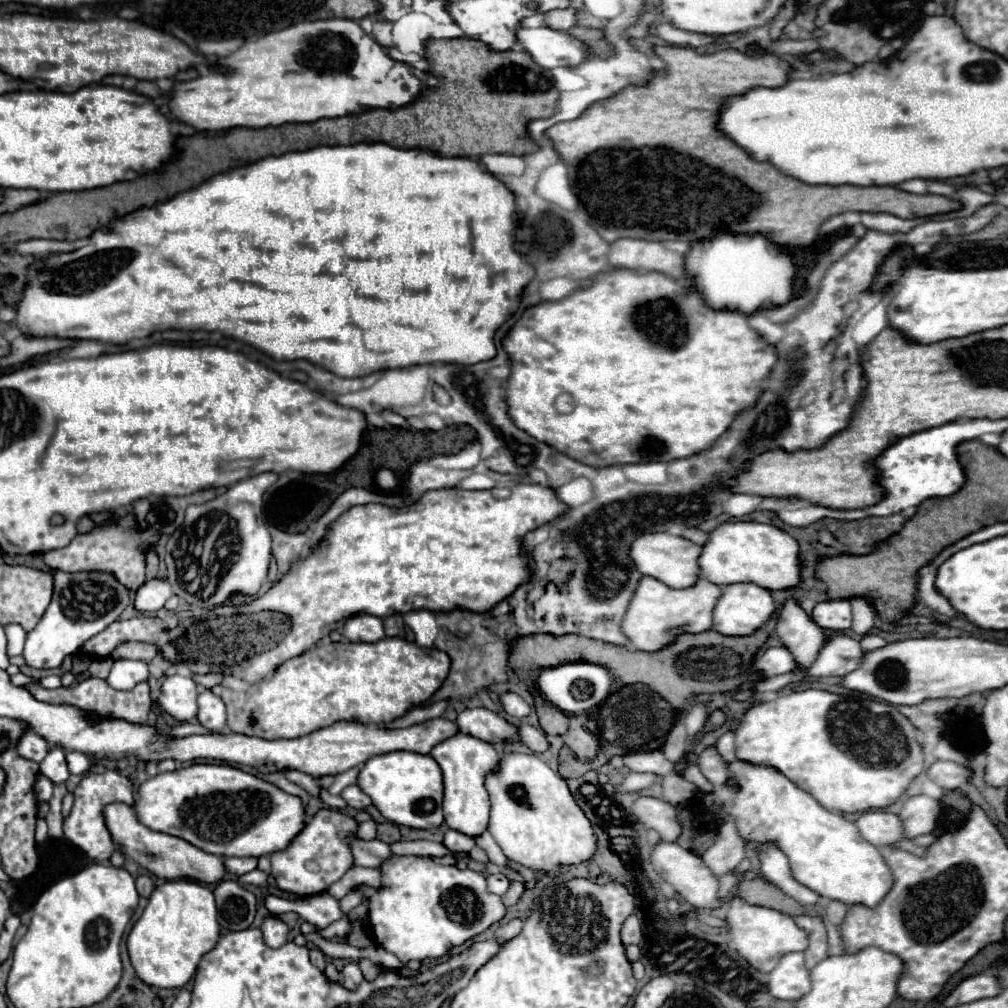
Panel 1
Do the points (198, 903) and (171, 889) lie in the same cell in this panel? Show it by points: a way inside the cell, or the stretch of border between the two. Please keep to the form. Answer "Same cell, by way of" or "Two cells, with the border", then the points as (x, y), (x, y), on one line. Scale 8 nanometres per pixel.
Same cell, by way of (186, 889)

